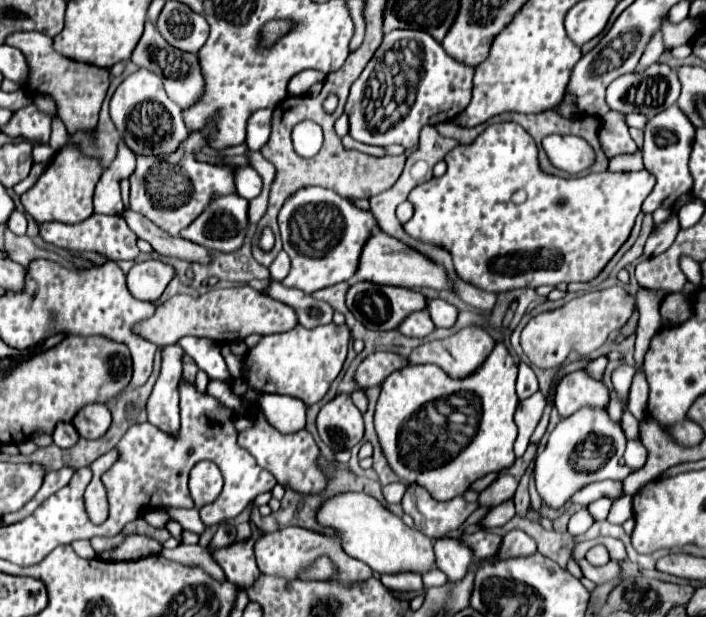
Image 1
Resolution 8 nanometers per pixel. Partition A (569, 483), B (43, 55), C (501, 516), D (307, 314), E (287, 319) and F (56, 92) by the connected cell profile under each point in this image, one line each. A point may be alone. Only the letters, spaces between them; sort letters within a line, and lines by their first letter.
A
B F
C
D
E

